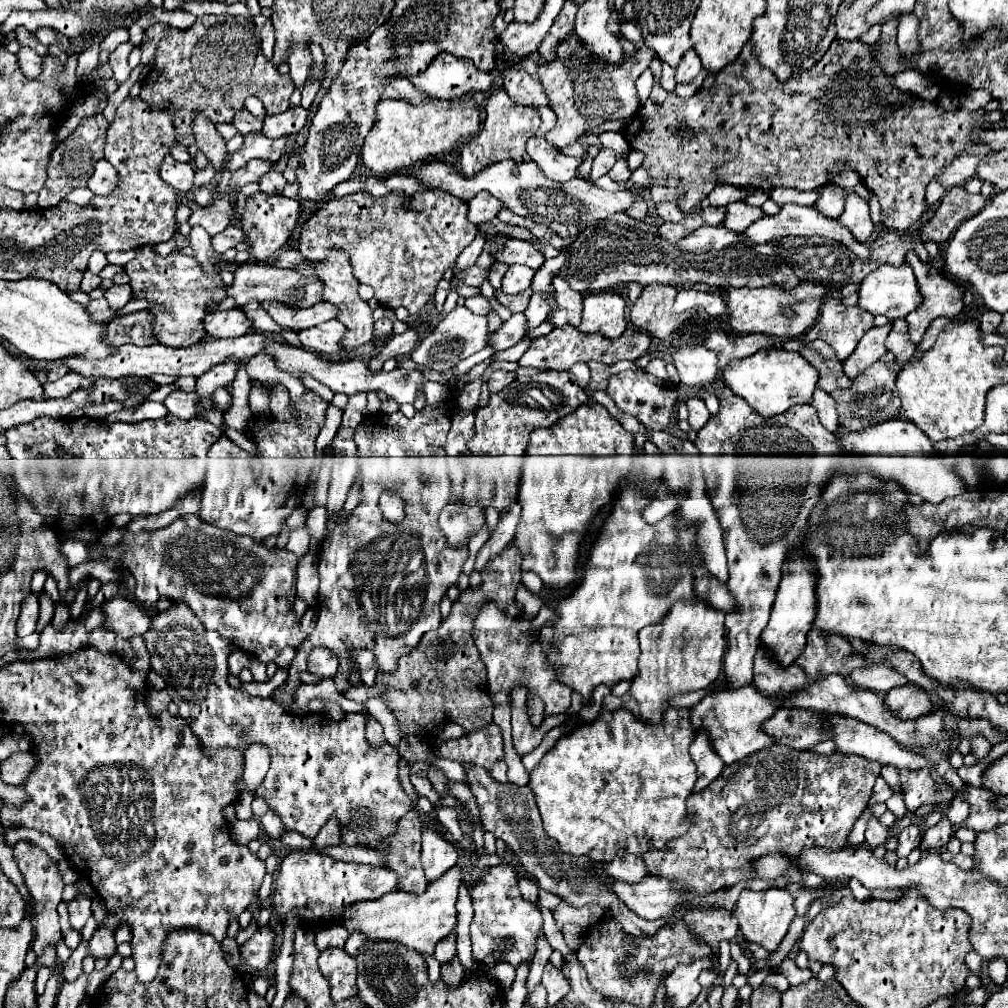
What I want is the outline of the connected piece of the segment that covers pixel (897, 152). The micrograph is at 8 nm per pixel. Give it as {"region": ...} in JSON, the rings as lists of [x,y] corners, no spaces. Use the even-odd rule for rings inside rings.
{"region":[[[835,39],[829,47],[829,51],[821,57],[821,61],[817,61],[817,65],[813,65],[813,69],[807,69],[805,73],[795,73],[793,77],[789,77],[789,81],[777,81],[777,77],[773,77],[773,73],[769,73],[769,69],[761,67],[761,63],[757,61],[757,57],[753,57],[753,43],[749,41],[741,55],[737,57],[737,61],[733,61],[733,65],[727,65],[723,71],[719,71],[715,75],[715,85],[711,89],[699,89],[693,97],[689,99],[681,99],[677,97],[675,93],[669,93],[665,91],[661,85],[659,85],[659,77],[661,77],[661,61],[655,59],[649,69],[653,71],[655,75],[655,85],[653,85],[653,91],[651,91],[651,97],[647,99],[647,103],[643,107],[639,107],[639,111],[631,117],[631,121],[627,123],[625,131],[623,131],[623,137],[629,141],[629,147],[633,151],[643,151],[645,153],[645,161],[643,161],[643,169],[649,171],[649,181],[651,185],[659,185],[659,187],[673,187],[677,191],[683,193],[683,197],[679,197],[677,201],[677,207],[683,211],[683,213],[689,213],[693,211],[709,193],[715,183],[723,181],[723,183],[729,183],[729,185],[737,185],[737,187],[753,187],[753,189],[763,189],[763,191],[771,191],[773,187],[795,187],[795,189],[801,189],[801,191],[813,191],[813,189],[819,189],[823,185],[829,183],[831,179],[831,173],[833,171],[843,171],[843,167],[837,167],[837,165],[845,165],[853,171],[857,171],[863,179],[863,183],[867,185],[867,189],[871,189],[879,203],[881,203],[881,223],[889,229],[895,229],[895,231],[907,231],[911,229],[911,225],[915,225],[921,215],[925,213],[927,209],[927,203],[925,203],[925,189],[929,185],[929,181],[945,167],[949,165],[955,157],[959,157],[959,153],[963,149],[969,149],[969,147],[977,147],[971,139],[973,139],[973,133],[979,129],[975,127],[975,121],[985,121],[985,111],[979,109],[975,113],[971,111],[965,111],[965,109],[957,109],[957,111],[943,111],[941,107],[937,107],[935,103],[929,103],[929,101],[923,101],[919,97],[913,97],[911,93],[903,93],[899,89],[895,89],[893,85],[893,77],[891,75],[885,75],[881,71],[881,67],[877,65],[875,61],[875,55],[871,51],[871,45],[865,45],[861,41],[841,41],[841,39]]]}

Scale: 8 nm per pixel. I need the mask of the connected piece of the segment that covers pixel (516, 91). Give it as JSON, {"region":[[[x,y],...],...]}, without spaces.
{"region":[[[531,55],[531,59],[517,61],[517,65],[501,69],[503,89],[519,105],[531,105],[531,107],[549,105],[537,77],[537,67],[539,67],[537,55]]]}

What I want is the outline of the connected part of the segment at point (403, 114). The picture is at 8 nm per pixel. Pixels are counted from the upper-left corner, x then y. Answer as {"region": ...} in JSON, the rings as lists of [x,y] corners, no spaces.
{"region":[[[469,95],[451,101],[427,97],[421,105],[413,105],[405,99],[381,99],[377,103],[377,121],[361,149],[363,163],[373,175],[383,177],[397,169],[413,169],[433,157],[443,157],[459,139],[463,141],[477,135],[481,123],[479,115],[479,107]]]}

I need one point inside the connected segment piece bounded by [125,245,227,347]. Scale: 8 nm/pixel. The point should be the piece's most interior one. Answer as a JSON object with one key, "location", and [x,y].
{"location":[181,292]}

